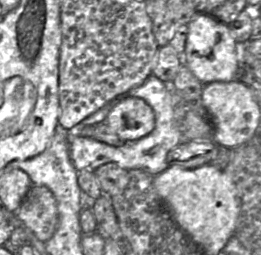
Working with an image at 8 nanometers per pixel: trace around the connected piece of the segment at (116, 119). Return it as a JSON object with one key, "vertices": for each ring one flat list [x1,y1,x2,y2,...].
{"vertices":[[127,97,111,109,103,122,124,141,137,141,152,132,155,114,143,99]]}

